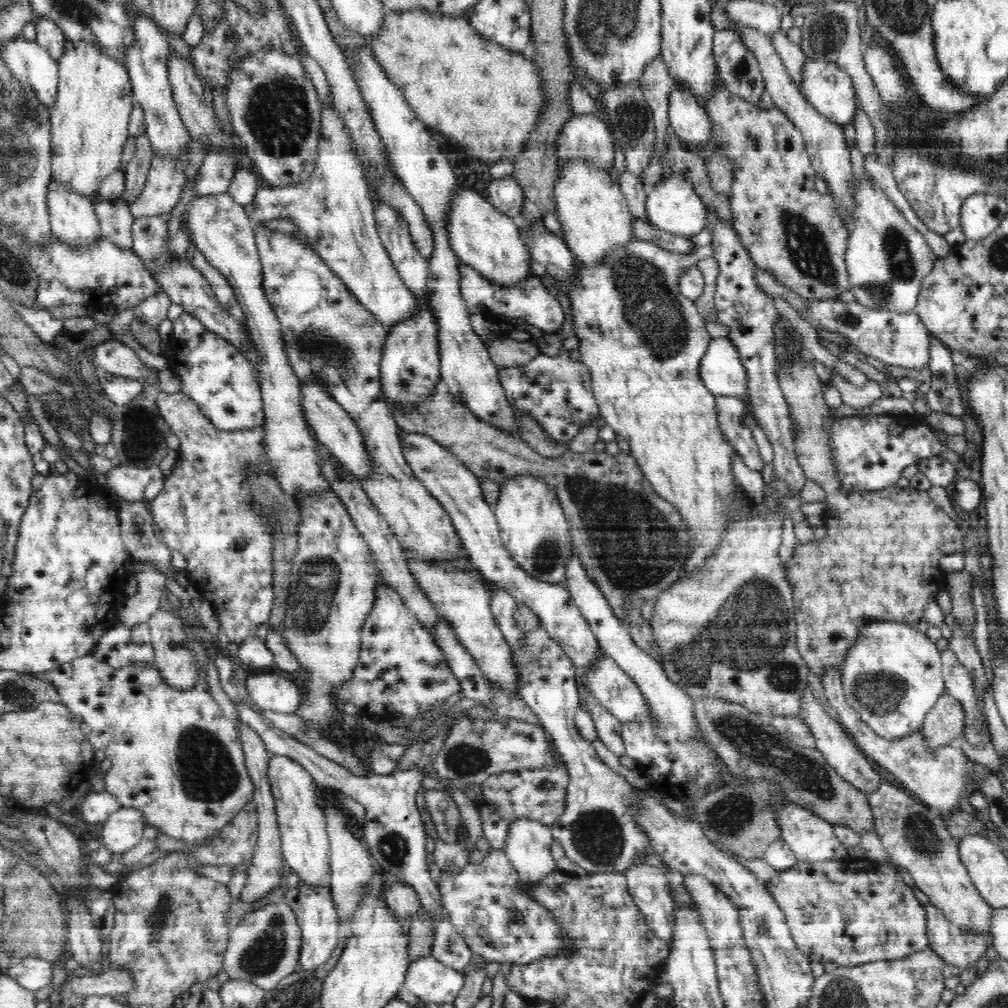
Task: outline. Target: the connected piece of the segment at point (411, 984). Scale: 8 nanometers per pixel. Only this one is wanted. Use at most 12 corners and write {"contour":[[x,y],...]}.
{"contour":[[430,955],[409,964],[403,987],[450,1004],[464,972]]}

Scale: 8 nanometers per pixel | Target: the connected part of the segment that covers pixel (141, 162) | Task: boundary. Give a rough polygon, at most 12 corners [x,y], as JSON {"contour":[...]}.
{"contour":[[146,134],[126,164],[126,190],[132,204],[142,194],[155,154]]}

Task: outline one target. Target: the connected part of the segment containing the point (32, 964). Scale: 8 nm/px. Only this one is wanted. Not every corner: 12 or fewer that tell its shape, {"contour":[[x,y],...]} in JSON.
{"contour":[[39,956],[13,961],[8,977],[31,991],[50,985],[52,963]]}

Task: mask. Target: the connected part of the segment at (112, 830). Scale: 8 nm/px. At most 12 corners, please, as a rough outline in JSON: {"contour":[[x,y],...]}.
{"contour":[[121,806],[103,822],[103,845],[124,856],[142,842],[140,811]]}

